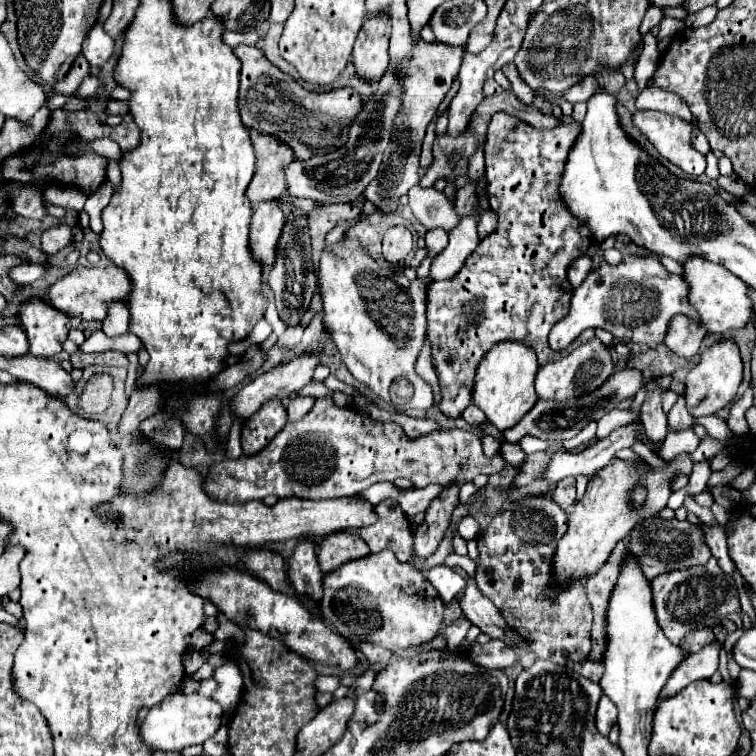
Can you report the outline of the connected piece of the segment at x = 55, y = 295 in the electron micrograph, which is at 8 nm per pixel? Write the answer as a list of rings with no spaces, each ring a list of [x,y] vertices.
[[[77,265],[69,275],[55,281],[49,289],[49,301],[55,309],[63,311],[69,317],[79,317],[83,321],[103,321],[107,317],[109,303],[121,301],[127,305],[127,297],[131,295],[131,279],[127,271],[117,265],[107,267],[83,267]]]

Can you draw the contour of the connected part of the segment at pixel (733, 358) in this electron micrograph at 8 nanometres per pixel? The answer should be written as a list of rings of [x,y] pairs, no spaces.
[[[723,341],[719,345],[713,345],[701,355],[701,361],[697,363],[695,369],[689,371],[685,379],[687,409],[691,411],[693,417],[715,415],[717,411],[721,411],[725,405],[731,403],[741,379],[743,379],[743,363],[741,363],[737,345],[733,341]]]

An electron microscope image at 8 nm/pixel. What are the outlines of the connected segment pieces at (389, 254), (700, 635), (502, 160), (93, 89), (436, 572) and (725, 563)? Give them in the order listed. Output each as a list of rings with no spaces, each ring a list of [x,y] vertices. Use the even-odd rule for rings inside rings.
[[[391,227],[383,237],[383,257],[387,263],[401,263],[413,249],[413,235],[407,227]]]
[[[709,627],[705,629],[699,629],[699,631],[693,631],[691,635],[687,635],[687,639],[683,639],[683,643],[679,643],[679,647],[687,653],[697,653],[701,647],[709,645],[711,641],[715,641],[713,637],[713,631]]]
[[[495,113],[489,121],[485,143],[487,197],[489,205],[505,205],[499,209],[503,213],[499,213],[495,231],[479,241],[465,267],[461,267],[455,277],[447,281],[435,281],[427,289],[427,323],[429,339],[433,345],[433,367],[441,387],[441,401],[437,407],[447,417],[461,417],[465,407],[471,403],[475,367],[479,359],[499,341],[521,341],[529,345],[537,353],[539,365],[557,361],[583,343],[581,337],[577,337],[571,347],[563,351],[553,351],[547,343],[551,327],[563,319],[563,315],[567,315],[569,299],[573,295],[573,287],[567,281],[567,267],[575,261],[575,257],[587,251],[591,243],[591,233],[565,209],[559,197],[559,179],[563,165],[579,131],[579,123],[561,123],[551,131],[533,129],[507,113]]]
[[[85,77],[79,91],[71,97],[93,97],[93,95],[97,95],[99,87],[101,87],[101,81],[97,77]]]
[[[443,565],[431,569],[431,571],[427,573],[427,579],[429,579],[429,583],[439,591],[443,603],[451,603],[451,601],[455,599],[455,595],[457,595],[459,591],[463,591],[465,585],[467,585],[461,575],[457,575],[453,569],[443,567]]]
[[[703,527],[703,531],[705,531],[705,541],[707,541],[707,545],[709,545],[713,557],[717,559],[719,567],[721,567],[727,575],[731,575],[733,569],[735,569],[735,563],[731,561],[729,553],[727,553],[727,537],[725,537],[725,529],[723,529],[723,527],[715,527],[715,529]]]

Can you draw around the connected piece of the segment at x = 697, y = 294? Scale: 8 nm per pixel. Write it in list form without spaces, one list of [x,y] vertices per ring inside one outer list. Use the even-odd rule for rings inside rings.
[[[691,257],[685,263],[685,281],[689,283],[689,301],[699,311],[701,323],[711,333],[723,333],[729,329],[743,329],[749,323],[755,323],[755,313],[749,299],[749,287],[735,277],[733,273],[725,271],[721,265],[703,261],[699,257]]]

